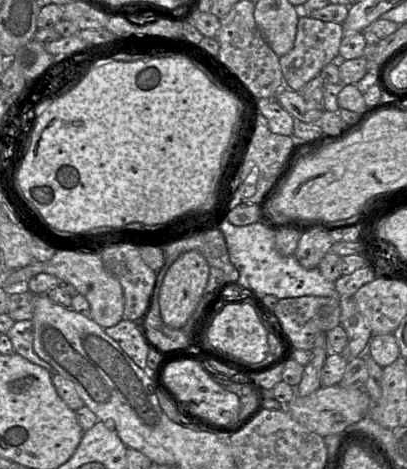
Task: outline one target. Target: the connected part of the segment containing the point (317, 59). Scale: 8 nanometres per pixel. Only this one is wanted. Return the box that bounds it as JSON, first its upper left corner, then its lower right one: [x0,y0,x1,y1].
[279,16,344,92]

